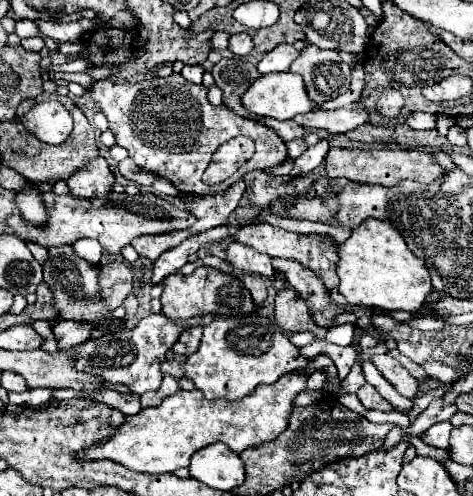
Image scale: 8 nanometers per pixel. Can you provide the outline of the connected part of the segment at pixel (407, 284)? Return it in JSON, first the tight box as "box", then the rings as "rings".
{"box":[338,220,432,310],"rings":[[[366,220],[344,244],[340,244],[338,276],[338,292],[350,304],[378,306],[384,310],[420,310],[432,292],[428,268],[410,252],[402,234],[388,220]]]}

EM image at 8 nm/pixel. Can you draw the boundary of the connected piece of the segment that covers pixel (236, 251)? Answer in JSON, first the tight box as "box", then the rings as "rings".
{"box":[226,242,274,278],"rings":[[[232,242],[232,244],[226,248],[226,254],[228,254],[230,264],[232,264],[234,268],[242,270],[242,272],[258,274],[258,276],[266,276],[266,278],[270,278],[270,276],[274,274],[270,256],[260,254],[260,252],[254,252],[254,248],[248,248],[246,244]]]}

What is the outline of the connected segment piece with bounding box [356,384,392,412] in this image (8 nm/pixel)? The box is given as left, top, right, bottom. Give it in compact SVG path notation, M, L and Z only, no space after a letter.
M370 384L360 386L360 390L358 390L356 394L358 394L360 402L362 402L366 408L370 408L370 410L380 410L380 412L390 412L390 410L392 410L392 404L386 402L386 400L376 392L376 388L370 386Z

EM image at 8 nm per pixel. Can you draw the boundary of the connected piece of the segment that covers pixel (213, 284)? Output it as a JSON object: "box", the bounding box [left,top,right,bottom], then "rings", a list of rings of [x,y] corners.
{"box":[162,268,254,320],"rings":[[[196,268],[190,276],[182,274],[170,274],[166,280],[162,280],[162,314],[168,316],[170,320],[190,320],[194,316],[206,316],[206,314],[216,314],[216,316],[248,316],[254,312],[254,302],[250,292],[246,292],[244,284],[216,268]]]}

